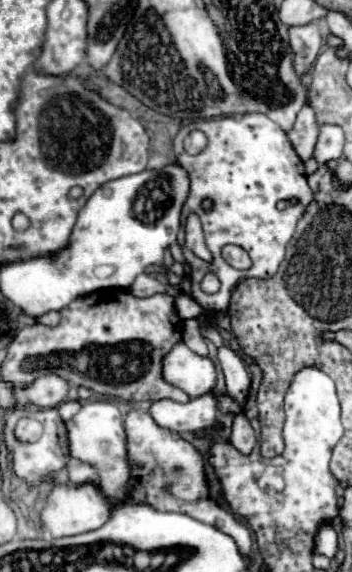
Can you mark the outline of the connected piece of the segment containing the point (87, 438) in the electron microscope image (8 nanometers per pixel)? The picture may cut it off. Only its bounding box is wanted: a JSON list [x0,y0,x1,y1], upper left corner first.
[65,401,129,499]

